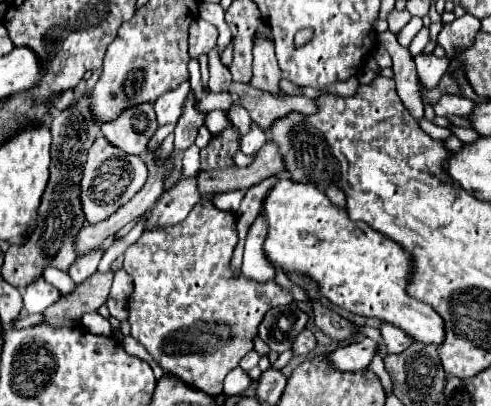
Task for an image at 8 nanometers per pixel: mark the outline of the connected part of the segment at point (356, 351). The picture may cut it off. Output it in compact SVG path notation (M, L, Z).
M365 337L359 343L353 343L353 345L347 345L347 347L339 347L329 357L331 357L335 369L341 369L341 371L363 371L363 369L369 367L375 351L377 351L377 343L373 339Z

